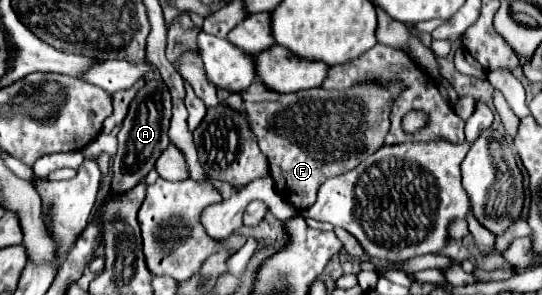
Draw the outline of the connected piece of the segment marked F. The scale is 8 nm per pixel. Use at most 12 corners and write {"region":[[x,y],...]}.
{"region":[[399,88],[243,90],[283,200],[383,146]]}

